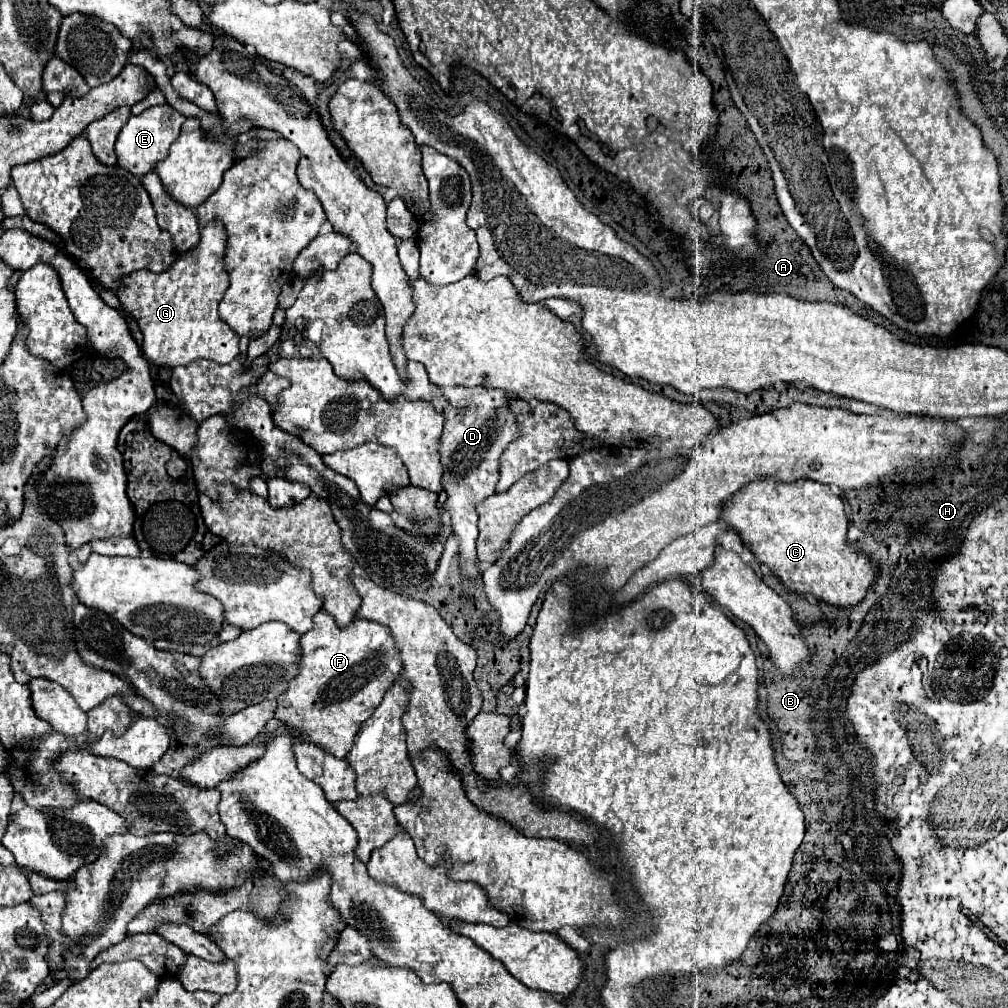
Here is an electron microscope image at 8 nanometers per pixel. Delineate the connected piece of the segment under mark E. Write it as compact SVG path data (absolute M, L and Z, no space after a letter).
M159 105L159 107L149 107L139 115L129 117L129 121L123 125L117 143L115 143L115 153L117 153L117 165L121 169L131 171L137 177L145 177L153 165L161 159L165 159L169 147L173 141L179 137L179 127L185 123L185 117L177 113L171 105Z

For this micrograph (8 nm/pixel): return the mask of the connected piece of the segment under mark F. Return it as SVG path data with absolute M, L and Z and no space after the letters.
M319 611L313 617L313 629L301 635L301 655L297 669L299 673L287 683L287 689L277 697L275 717L299 731L305 741L329 751L337 759L343 759L349 753L361 723L367 721L369 715L373 715L383 695L397 679L397 673L401 673L401 661L397 657L393 635L383 625L353 619L349 627L339 629L327 613Z

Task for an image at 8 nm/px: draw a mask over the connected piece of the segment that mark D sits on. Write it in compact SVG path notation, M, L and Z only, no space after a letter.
M449 387L449 389L443 389L443 393L449 399L449 405L443 413L445 427L443 427L443 437L439 443L439 457L441 457L441 465L443 465L441 485L443 485L443 491L447 493L447 501L445 501L443 509L447 509L451 513L453 533L459 541L461 575L469 581L477 581L481 577L481 569L479 569L479 559L477 559L477 551L475 551L475 543L479 537L475 509L481 501L485 501L487 497L493 495L493 489L497 485L497 459L501 457L501 449L505 449L505 445L509 445L509 441L513 441L513 437L517 437L517 423L513 421L513 413L509 413L509 409L505 409L507 399L513 395L507 395L501 389L487 389L487 387Z

